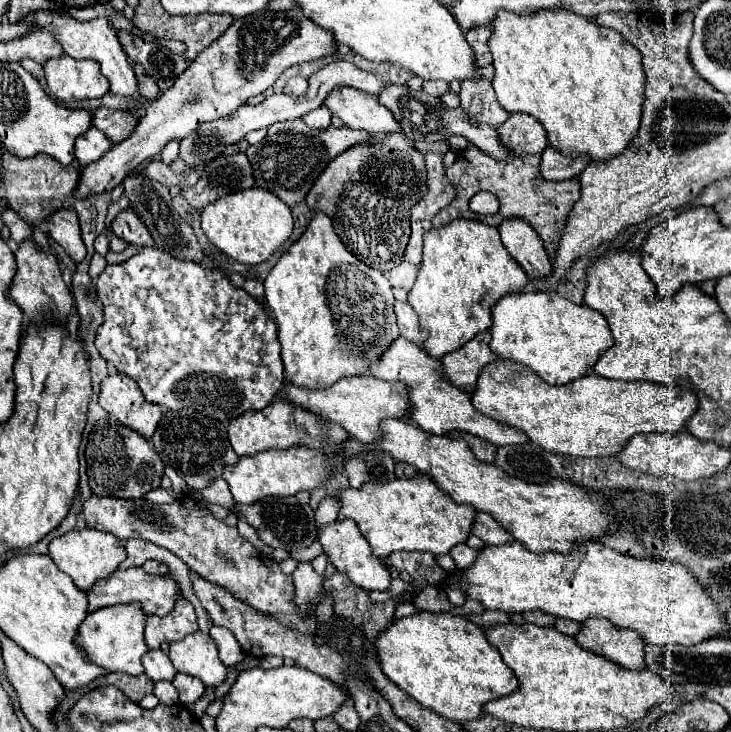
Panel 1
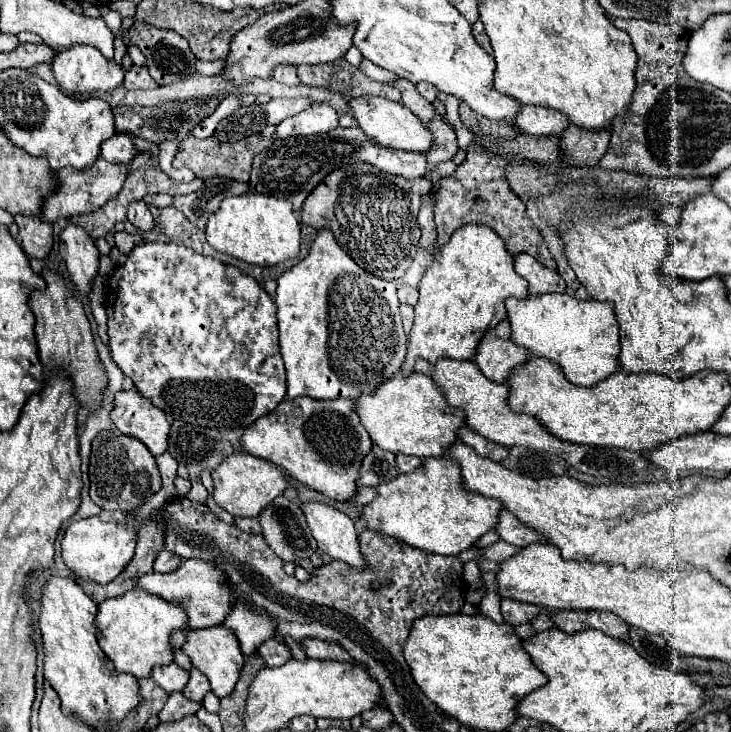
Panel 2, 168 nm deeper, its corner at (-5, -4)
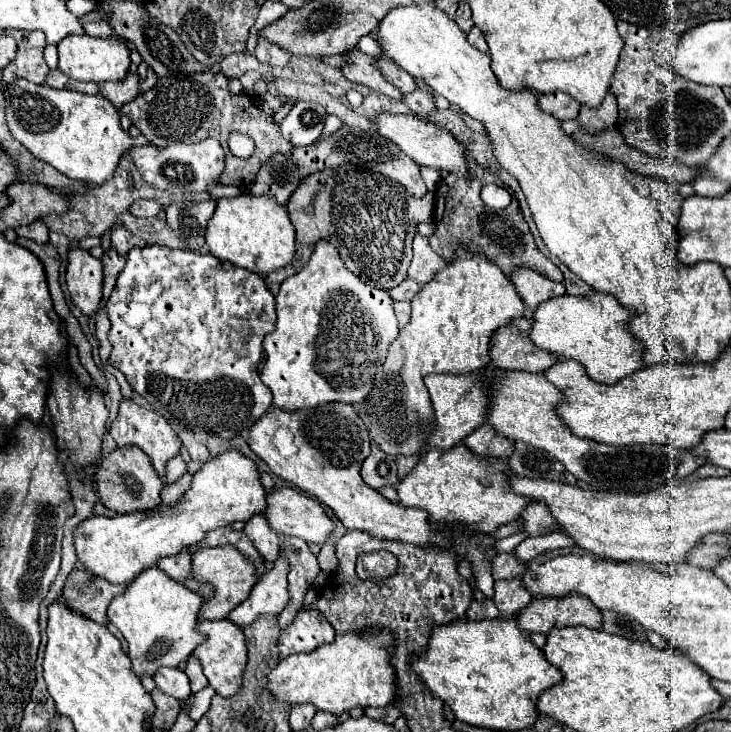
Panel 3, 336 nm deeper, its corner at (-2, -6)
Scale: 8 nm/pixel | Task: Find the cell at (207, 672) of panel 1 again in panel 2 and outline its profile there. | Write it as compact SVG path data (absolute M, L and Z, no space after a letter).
M213 626L213 628L189 630L189 640L185 642L185 646L181 650L191 658L191 664L197 666L197 670L201 670L209 678L211 690L219 698L225 698L225 696L229 696L233 692L233 688L235 688L237 680L239 680L241 668L245 664L245 658L241 654L241 648L239 648L239 642L237 642L235 634L229 628Z

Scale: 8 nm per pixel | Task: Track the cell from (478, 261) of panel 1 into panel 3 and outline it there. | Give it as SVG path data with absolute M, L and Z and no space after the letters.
M460 248L456 260L440 270L434 280L424 284L412 300L412 318L400 330L398 338L390 344L388 358L382 364L382 378L378 372L374 374L374 390L370 390L370 394L362 402L362 408L358 410L358 416L366 424L368 434L376 442L376 446L394 458L420 456L426 448L426 436L434 426L434 410L422 378L432 372L466 374L474 372L476 368L486 368L490 362L492 334L498 328L510 324L514 318L524 316L524 310L526 308L520 302L514 284L502 274L502 270L498 270L496 264L492 264L486 256L480 258L478 254L470 254L466 252L466 248Z

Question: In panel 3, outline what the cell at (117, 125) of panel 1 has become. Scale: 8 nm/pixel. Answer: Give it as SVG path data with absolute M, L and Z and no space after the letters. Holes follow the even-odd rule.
M198 72L186 76L166 76L156 82L146 94L134 98L120 109L130 118L132 124L148 138L154 146L168 146L174 142L192 144L202 138L214 136L220 140L226 152L226 170L220 176L220 184L232 184L238 188L248 188L258 170L274 156L274 154L290 154L290 142L282 138L278 122L272 116L262 114L256 106L256 98L252 94L232 94L228 88L228 78L222 72ZM230 132L242 132L254 138L256 152L242 160L230 154L228 136Z

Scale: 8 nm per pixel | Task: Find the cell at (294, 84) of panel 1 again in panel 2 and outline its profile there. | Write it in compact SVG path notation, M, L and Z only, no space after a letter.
M279 66L279 68L275 68L273 78L277 82L281 82L281 84L287 84L287 86L301 84L301 80L297 78L297 68L295 66Z

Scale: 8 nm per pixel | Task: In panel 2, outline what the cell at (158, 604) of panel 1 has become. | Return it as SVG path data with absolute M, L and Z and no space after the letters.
M183 560L181 566L171 572L171 574L159 574L159 572L149 572L141 578L137 578L135 588L141 588L149 594L157 594L163 600L169 600L177 606L183 606L187 612L187 628L209 628L209 626L219 626L223 618L231 612L231 596L229 588L223 586L223 572L219 572L211 562L205 560Z

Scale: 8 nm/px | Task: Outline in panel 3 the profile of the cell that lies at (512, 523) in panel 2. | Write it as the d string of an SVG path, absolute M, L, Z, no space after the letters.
M540 502L530 504L524 510L522 520L524 520L524 528L522 530L528 532L530 536L544 536L544 534L562 530L562 526L556 526L558 522L554 522L554 516L550 514L550 510L546 510L546 506L540 504Z

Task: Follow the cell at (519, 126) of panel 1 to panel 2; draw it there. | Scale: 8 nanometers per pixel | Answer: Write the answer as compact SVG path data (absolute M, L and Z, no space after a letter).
M521 106L517 114L517 126L523 134L529 136L559 136L567 126L569 120L565 114L541 108L541 106Z

